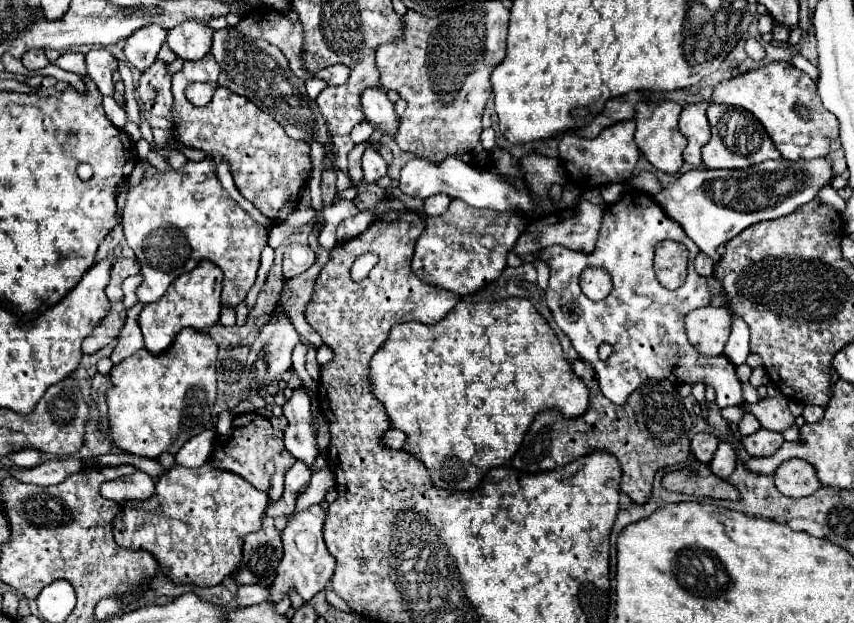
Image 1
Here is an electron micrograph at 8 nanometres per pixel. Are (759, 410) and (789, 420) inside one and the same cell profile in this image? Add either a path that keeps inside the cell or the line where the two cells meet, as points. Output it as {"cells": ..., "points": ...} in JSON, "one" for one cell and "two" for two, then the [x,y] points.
{"cells":"one","points":[[777,423]]}

